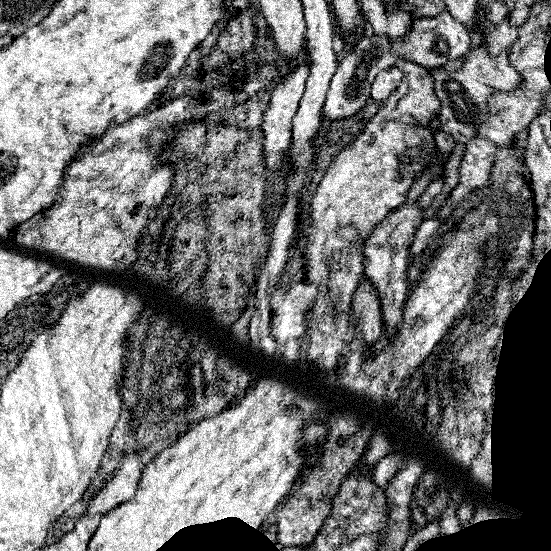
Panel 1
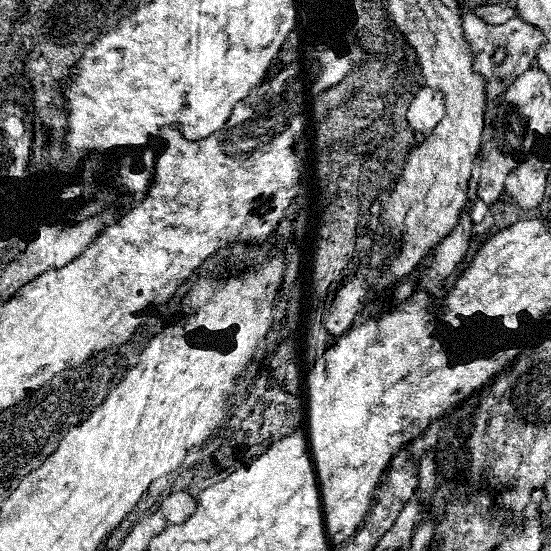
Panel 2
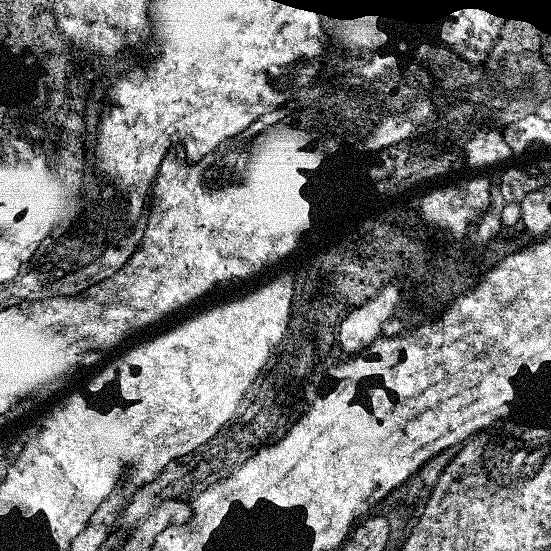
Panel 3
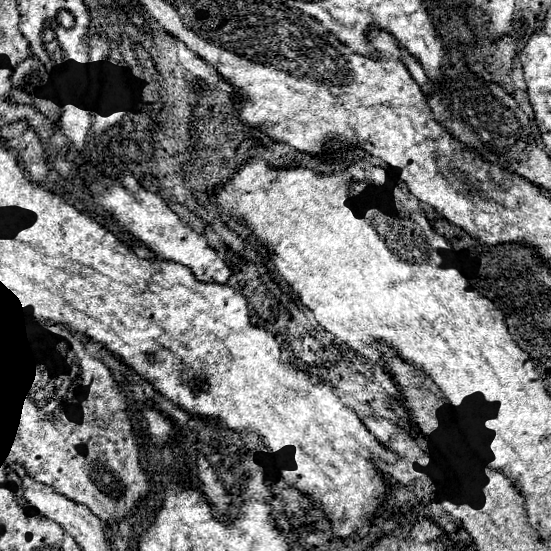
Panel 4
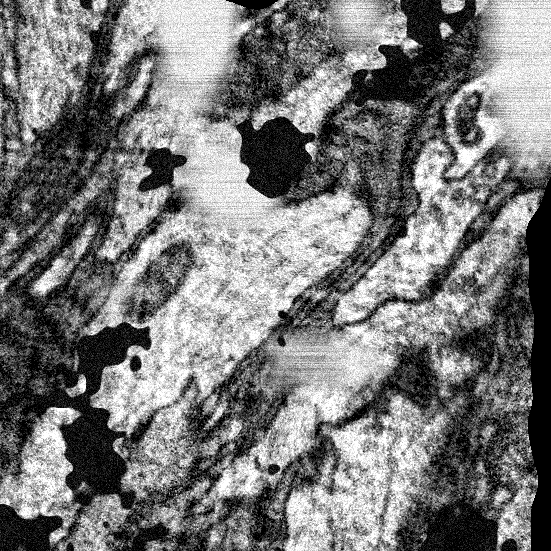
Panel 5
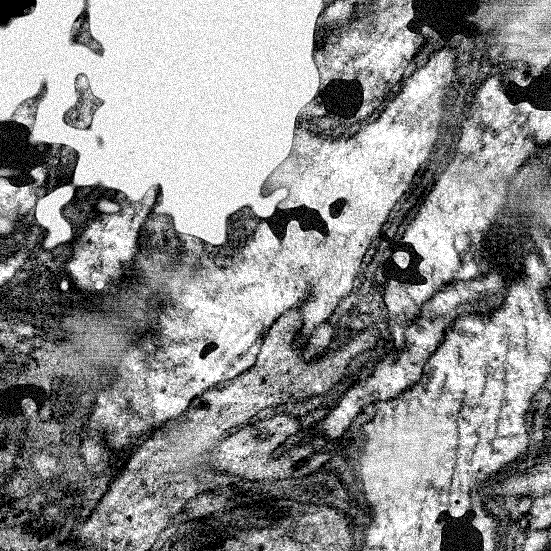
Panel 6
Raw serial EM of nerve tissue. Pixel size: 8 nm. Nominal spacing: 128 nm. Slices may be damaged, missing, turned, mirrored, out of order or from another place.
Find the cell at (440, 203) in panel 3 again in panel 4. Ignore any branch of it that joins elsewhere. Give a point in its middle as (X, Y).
(98, 48)

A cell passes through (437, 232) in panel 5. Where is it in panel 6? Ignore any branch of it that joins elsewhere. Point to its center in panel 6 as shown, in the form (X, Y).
(498, 135)

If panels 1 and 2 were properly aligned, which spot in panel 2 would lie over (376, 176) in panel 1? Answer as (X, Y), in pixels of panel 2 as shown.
(415, 205)

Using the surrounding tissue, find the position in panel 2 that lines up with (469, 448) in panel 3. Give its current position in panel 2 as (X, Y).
(498, 394)

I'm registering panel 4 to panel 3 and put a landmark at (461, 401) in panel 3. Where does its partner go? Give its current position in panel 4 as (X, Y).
(116, 324)

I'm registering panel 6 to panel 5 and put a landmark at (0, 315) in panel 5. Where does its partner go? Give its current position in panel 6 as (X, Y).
(63, 271)

